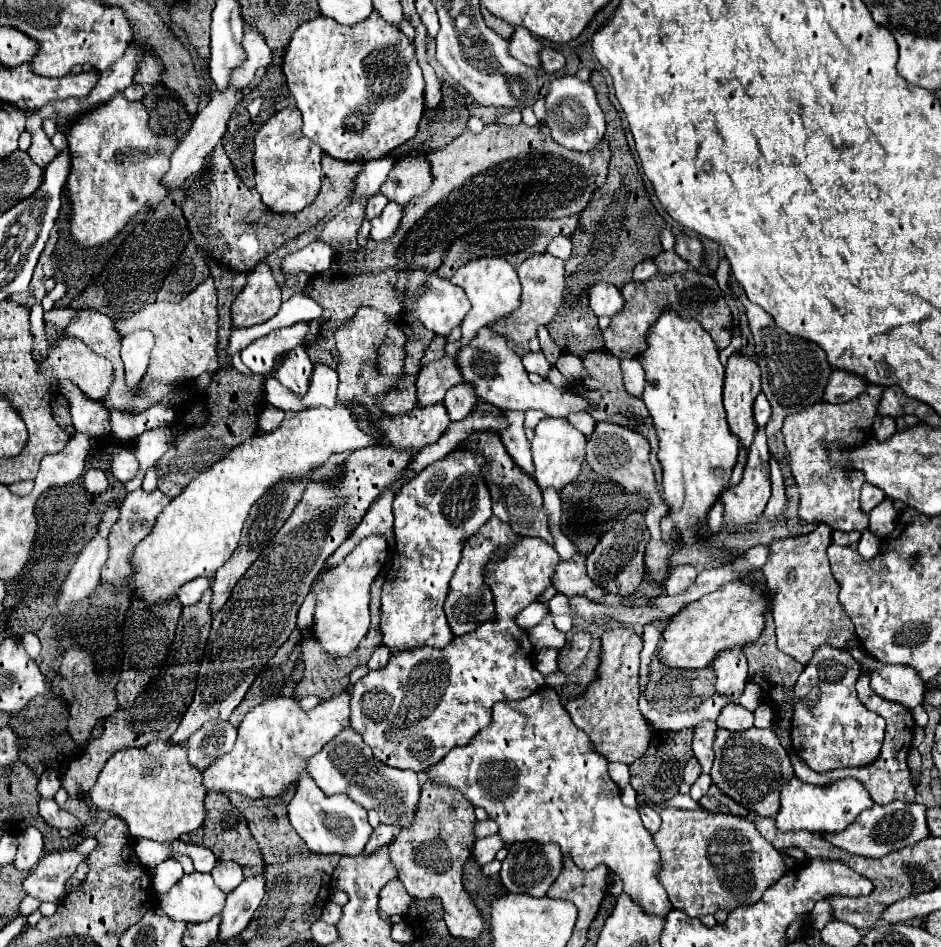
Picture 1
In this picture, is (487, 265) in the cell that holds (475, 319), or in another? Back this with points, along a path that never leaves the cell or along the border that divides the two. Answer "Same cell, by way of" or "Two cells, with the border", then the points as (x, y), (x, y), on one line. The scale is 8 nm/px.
Same cell, by way of (485, 291)

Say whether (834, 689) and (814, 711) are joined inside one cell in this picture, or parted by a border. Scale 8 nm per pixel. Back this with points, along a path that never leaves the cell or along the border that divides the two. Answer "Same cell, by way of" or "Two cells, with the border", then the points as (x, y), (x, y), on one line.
Same cell, by way of (830, 702)

